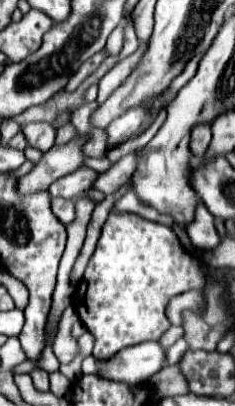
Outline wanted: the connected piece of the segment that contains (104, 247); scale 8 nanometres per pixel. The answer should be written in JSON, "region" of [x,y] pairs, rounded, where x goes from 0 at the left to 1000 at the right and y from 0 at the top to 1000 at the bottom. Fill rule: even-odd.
{"region":[[[553,525],[468,530],[434,559],[409,618],[374,643],[315,741],[332,781],[409,830],[391,874],[468,884],[545,850],[672,840],[723,805],[698,771],[723,732],[800,712],[860,712],[877,687],[851,643],[774,613],[723,559]]]}

